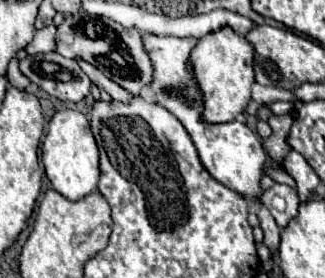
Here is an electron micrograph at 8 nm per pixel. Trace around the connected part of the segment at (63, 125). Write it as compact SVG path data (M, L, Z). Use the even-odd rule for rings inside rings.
M62 109L52 117L46 139L42 143L42 163L52 187L66 199L78 201L96 191L100 178L100 155L94 135L90 131L88 117L84 113L76 109Z

